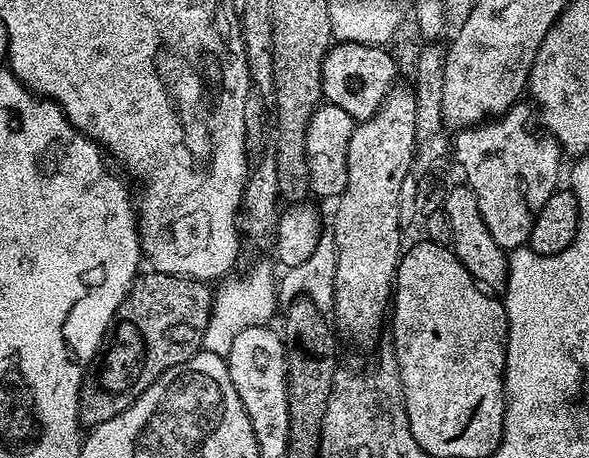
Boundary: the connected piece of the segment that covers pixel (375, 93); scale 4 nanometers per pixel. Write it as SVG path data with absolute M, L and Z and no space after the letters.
M335 42L322 62L322 98L332 105L340 105L344 113L361 121L372 117L380 109L384 97L395 86L398 67L382 45Z

